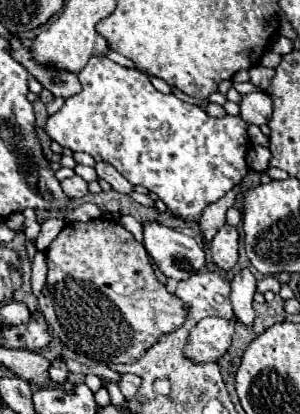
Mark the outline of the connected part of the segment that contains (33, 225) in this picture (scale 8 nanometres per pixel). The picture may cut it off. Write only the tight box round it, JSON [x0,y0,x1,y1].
[24,209,40,241]

